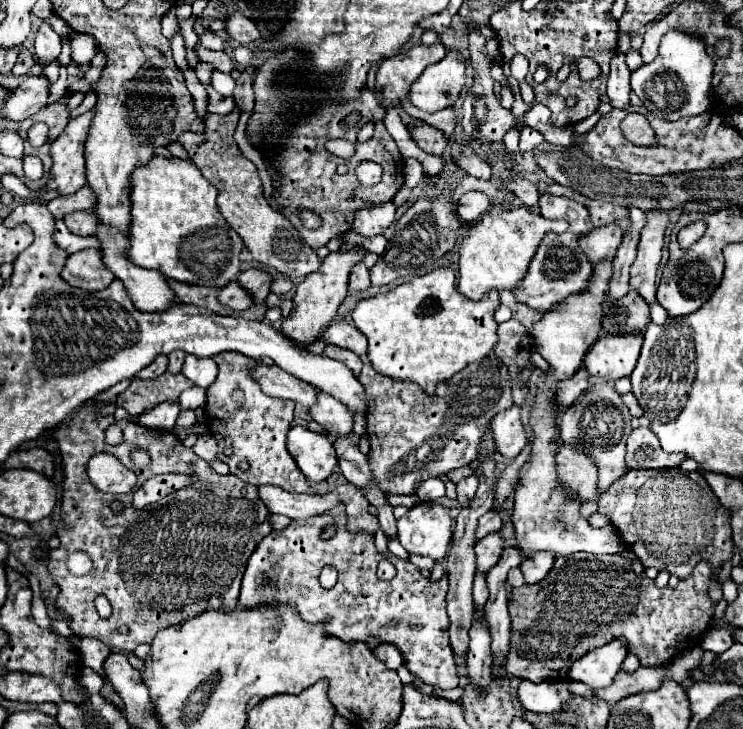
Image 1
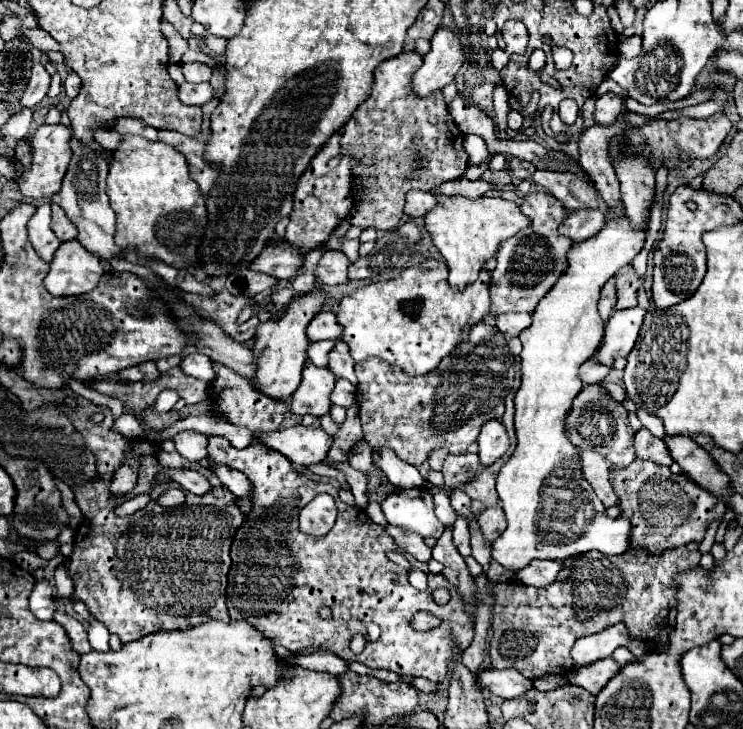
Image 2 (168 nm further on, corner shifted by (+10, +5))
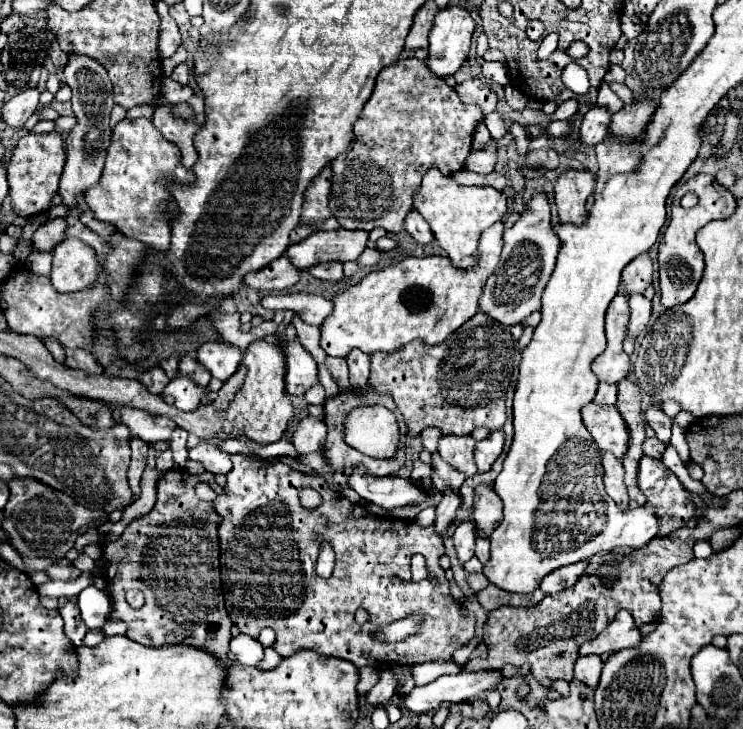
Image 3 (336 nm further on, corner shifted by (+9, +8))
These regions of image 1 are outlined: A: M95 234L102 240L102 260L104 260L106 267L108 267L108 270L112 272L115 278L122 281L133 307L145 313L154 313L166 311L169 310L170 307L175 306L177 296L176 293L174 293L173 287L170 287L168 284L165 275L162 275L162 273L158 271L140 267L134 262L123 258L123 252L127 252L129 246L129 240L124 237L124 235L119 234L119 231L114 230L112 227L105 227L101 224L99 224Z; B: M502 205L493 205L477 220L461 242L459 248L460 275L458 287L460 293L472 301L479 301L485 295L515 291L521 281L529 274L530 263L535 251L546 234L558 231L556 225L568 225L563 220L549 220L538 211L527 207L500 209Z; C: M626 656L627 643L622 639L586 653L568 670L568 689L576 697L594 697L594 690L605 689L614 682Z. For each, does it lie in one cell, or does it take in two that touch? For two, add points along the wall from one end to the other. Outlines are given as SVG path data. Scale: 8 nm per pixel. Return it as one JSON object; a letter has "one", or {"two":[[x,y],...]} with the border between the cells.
{"A":"one","B":"one","C":{"two":[[568,680],[580,680],[593,690]]}}

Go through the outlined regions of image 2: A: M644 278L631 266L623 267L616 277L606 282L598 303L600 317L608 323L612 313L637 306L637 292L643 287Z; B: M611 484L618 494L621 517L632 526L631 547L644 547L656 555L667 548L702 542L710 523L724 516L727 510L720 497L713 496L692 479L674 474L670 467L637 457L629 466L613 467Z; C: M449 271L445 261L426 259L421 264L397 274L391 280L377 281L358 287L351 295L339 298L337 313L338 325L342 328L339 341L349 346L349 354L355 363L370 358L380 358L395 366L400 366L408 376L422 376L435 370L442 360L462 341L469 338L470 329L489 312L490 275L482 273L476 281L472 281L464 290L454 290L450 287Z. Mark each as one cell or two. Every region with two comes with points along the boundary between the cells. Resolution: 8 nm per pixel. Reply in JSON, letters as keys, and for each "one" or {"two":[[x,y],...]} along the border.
{"A":{"two":[[615,277],[616,293],[616,309]]},"B":"one","C":"one"}

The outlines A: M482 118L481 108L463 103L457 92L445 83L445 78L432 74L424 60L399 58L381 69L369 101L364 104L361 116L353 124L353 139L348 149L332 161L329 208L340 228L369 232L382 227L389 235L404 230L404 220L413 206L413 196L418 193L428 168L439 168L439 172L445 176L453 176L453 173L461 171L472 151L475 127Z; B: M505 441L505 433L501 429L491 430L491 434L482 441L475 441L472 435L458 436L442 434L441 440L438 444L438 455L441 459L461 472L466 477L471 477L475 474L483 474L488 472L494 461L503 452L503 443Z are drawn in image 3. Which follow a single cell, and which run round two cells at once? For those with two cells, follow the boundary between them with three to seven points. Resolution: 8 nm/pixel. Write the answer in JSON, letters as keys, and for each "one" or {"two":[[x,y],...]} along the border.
{"A":"one","B":{"two":[[476,442],[473,458],[478,473]]}}

